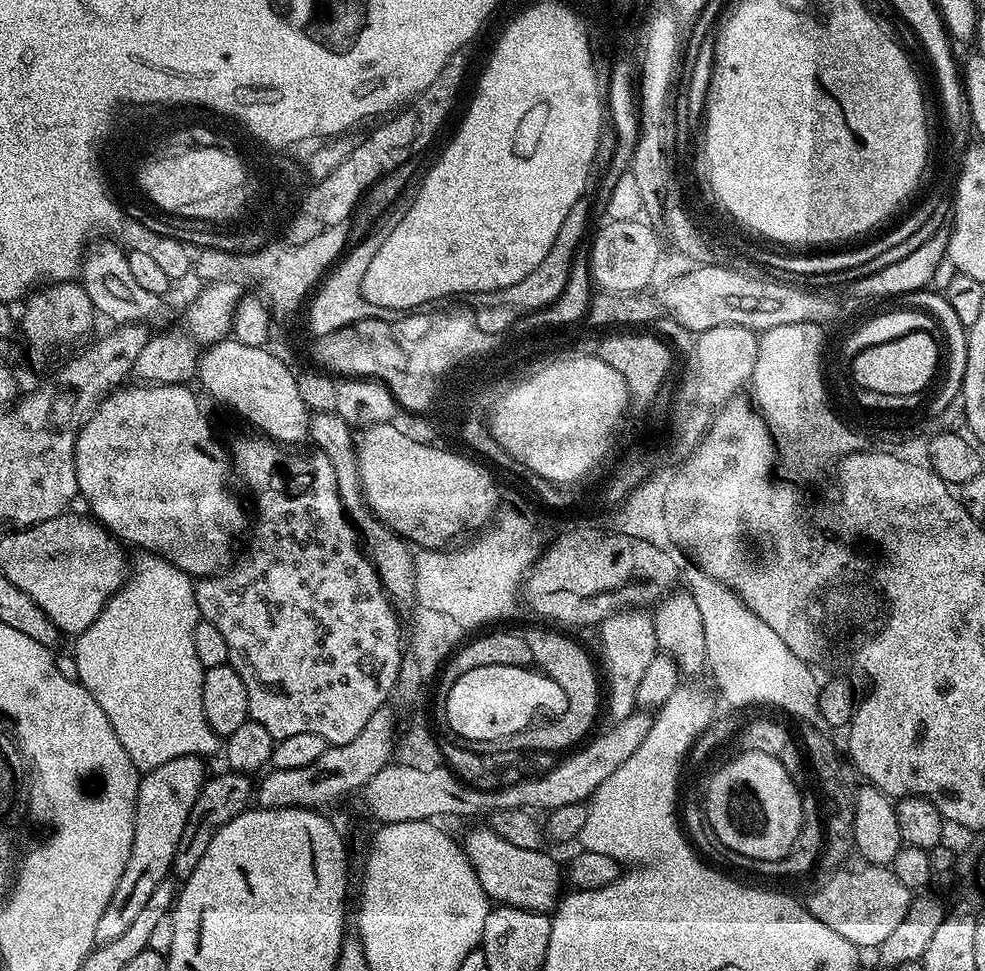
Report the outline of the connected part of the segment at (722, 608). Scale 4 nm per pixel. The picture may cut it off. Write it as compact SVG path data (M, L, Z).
M696 574L690 591L702 614L702 630L706 630L707 667L710 672L712 668L716 679L715 691L724 695L728 706L741 710L747 704L769 704L797 716L801 722L819 721L821 681L808 669L811 668L809 661L798 658L723 582Z

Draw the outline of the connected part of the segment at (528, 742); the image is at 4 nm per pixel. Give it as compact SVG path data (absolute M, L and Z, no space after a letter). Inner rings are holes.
M548 628L523 629L522 635L528 647L531 663L544 675L558 682L558 686L562 686L562 694L566 694L566 710L564 711L566 718L563 718L564 722L553 719L541 728L533 727L531 730L516 732L513 736L503 736L500 740L504 743L504 752L513 751L523 754L524 751L561 751L560 753L563 753L565 750L575 749L589 735L587 732L591 730L592 723L596 720L596 711L602 708L601 677L600 680L596 677L596 668L592 665L587 650L578 641L571 640L560 632L551 632Z

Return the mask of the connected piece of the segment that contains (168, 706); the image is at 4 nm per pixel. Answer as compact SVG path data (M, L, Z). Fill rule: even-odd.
M140 554L119 590L108 599L102 614L86 631L75 637L74 655L78 662L79 681L84 689L102 706L118 742L130 754L134 766L141 773L170 762L179 756L209 758L221 751L222 740L206 722L202 710L202 682L204 667L195 653L195 628L202 617L196 601L196 585L187 576L161 556Z

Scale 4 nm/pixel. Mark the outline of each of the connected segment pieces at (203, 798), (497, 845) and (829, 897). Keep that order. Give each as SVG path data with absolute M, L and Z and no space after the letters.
M224 770L221 776L209 775L205 779L204 788L194 802L194 810L190 810L190 818L186 818L182 838L178 838L178 850L174 850L171 875L177 881L188 880L190 874L194 874L194 866L198 866L202 854L206 854L206 846L210 846L210 838L214 838L216 831L226 826L226 822L242 814L249 807L253 796L254 780L251 775Z
M488 826L476 828L468 837L463 837L462 847L489 901L509 908L548 914L561 899L561 865L559 868L555 858L547 856L544 850L522 850L522 846L510 846L510 842L498 838L498 834Z
M860 866L857 872L837 871L827 877L825 884L806 900L806 907L818 922L826 922L830 930L835 930L837 934L842 934L846 942L850 942L853 948L865 950L864 948L879 949L882 942L886 942L889 934L894 934L894 929L902 922L902 918L907 914L908 907L912 905L914 899L913 889L902 886L898 878L894 878L891 867L888 866Z

